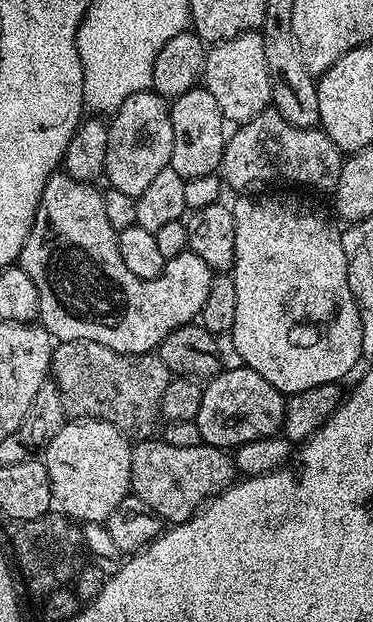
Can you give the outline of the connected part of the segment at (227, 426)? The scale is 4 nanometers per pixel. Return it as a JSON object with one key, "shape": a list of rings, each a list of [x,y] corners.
{"shape":[[[245,366],[237,367],[227,367],[219,371],[218,375],[203,387],[196,421],[203,444],[233,450],[244,442],[277,436],[283,431],[287,397],[280,390],[276,390],[276,386],[268,382],[268,378],[260,378],[256,370]]]}

